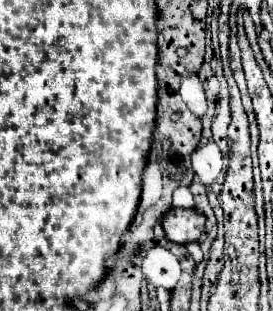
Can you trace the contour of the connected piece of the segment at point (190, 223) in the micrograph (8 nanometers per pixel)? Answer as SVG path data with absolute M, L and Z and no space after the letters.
M171 208L163 216L161 226L171 242L187 244L199 240L205 232L205 216L193 208Z

